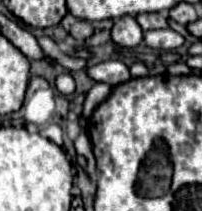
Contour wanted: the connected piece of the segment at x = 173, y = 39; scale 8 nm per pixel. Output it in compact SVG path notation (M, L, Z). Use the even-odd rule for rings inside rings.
M155 29L145 31L145 43L153 49L177 49L185 43L185 39L173 29Z

